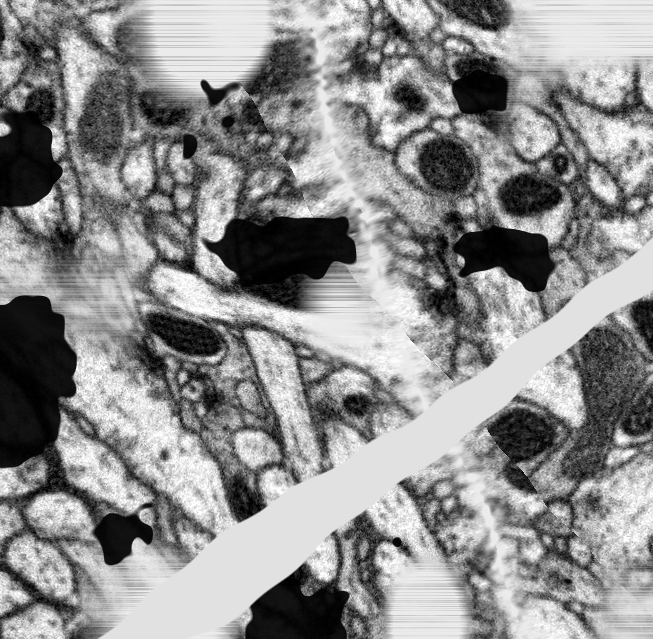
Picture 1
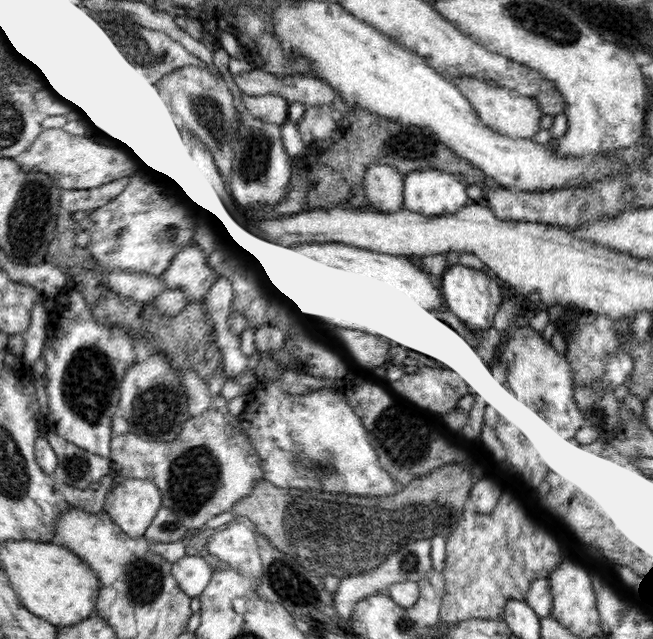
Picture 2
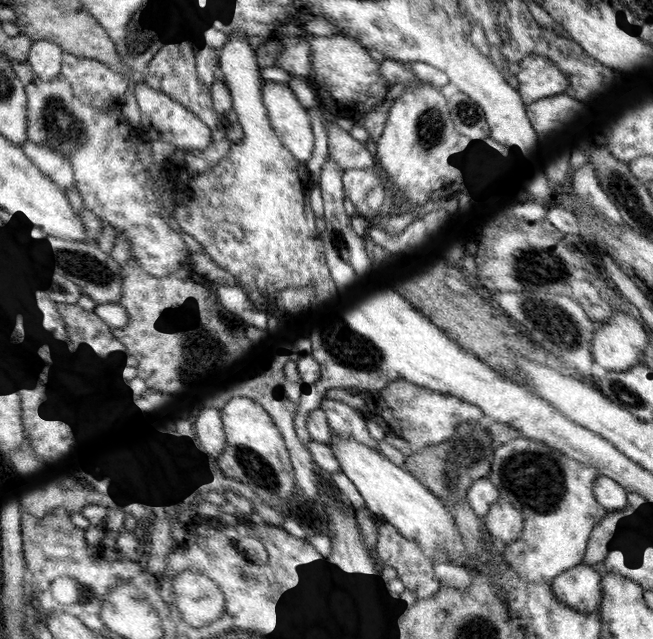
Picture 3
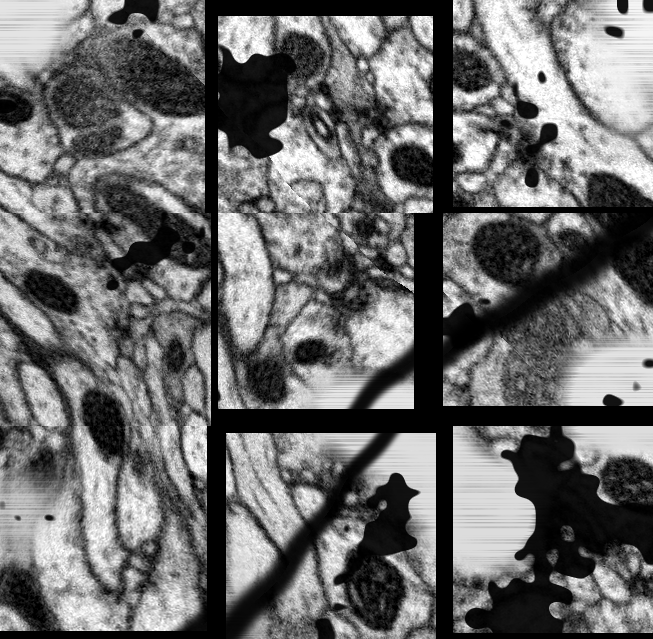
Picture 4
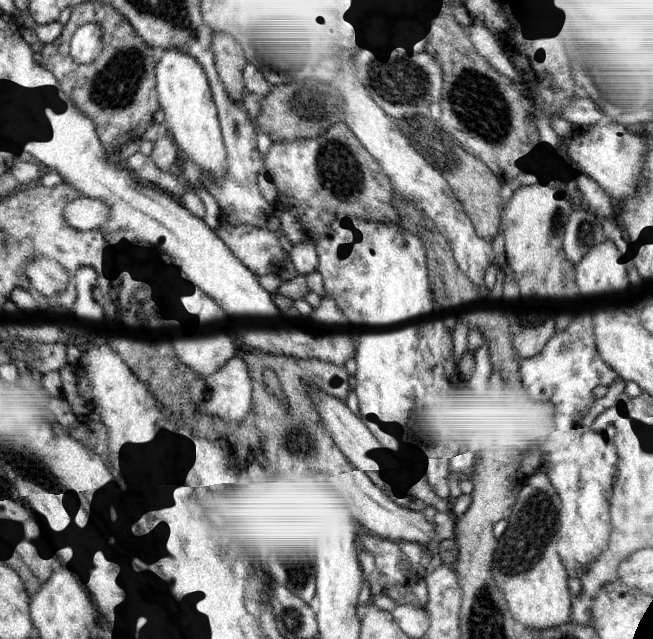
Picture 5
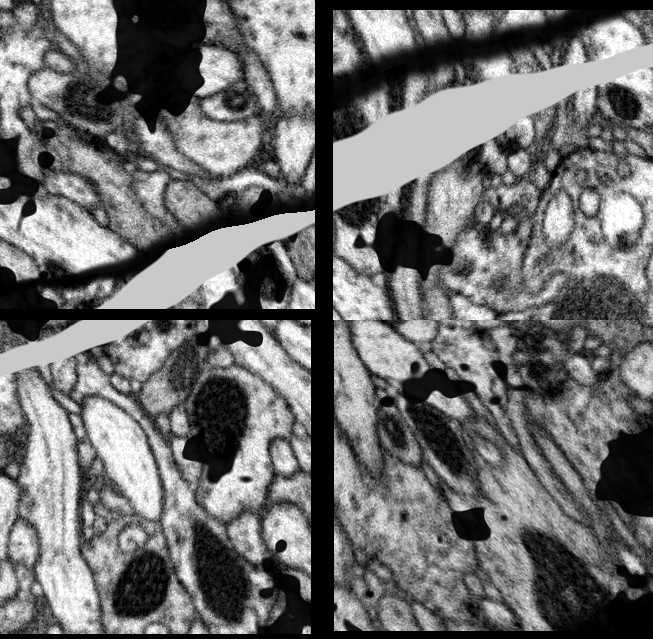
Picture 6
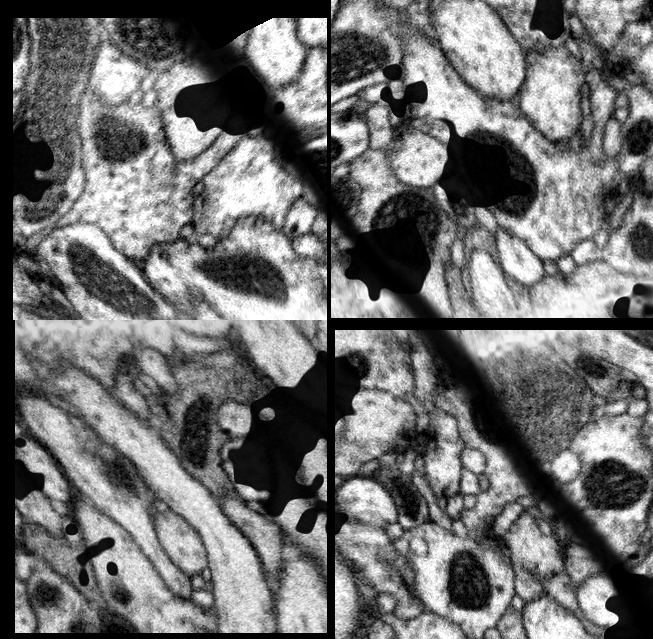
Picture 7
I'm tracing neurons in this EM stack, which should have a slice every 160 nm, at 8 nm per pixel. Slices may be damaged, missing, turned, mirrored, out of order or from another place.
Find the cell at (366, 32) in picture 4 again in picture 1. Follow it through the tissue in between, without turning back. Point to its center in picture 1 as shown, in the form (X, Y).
(334, 5)

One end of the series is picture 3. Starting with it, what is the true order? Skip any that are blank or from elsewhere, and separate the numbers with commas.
3, 6, 5, 1, 2, 7, 4

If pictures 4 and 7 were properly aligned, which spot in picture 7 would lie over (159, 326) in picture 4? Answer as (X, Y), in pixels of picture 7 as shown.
(178, 364)

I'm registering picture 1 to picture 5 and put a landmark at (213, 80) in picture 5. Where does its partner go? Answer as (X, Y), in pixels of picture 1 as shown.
(558, 599)

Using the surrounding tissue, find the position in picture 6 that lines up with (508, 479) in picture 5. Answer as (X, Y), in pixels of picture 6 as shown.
(631, 320)

